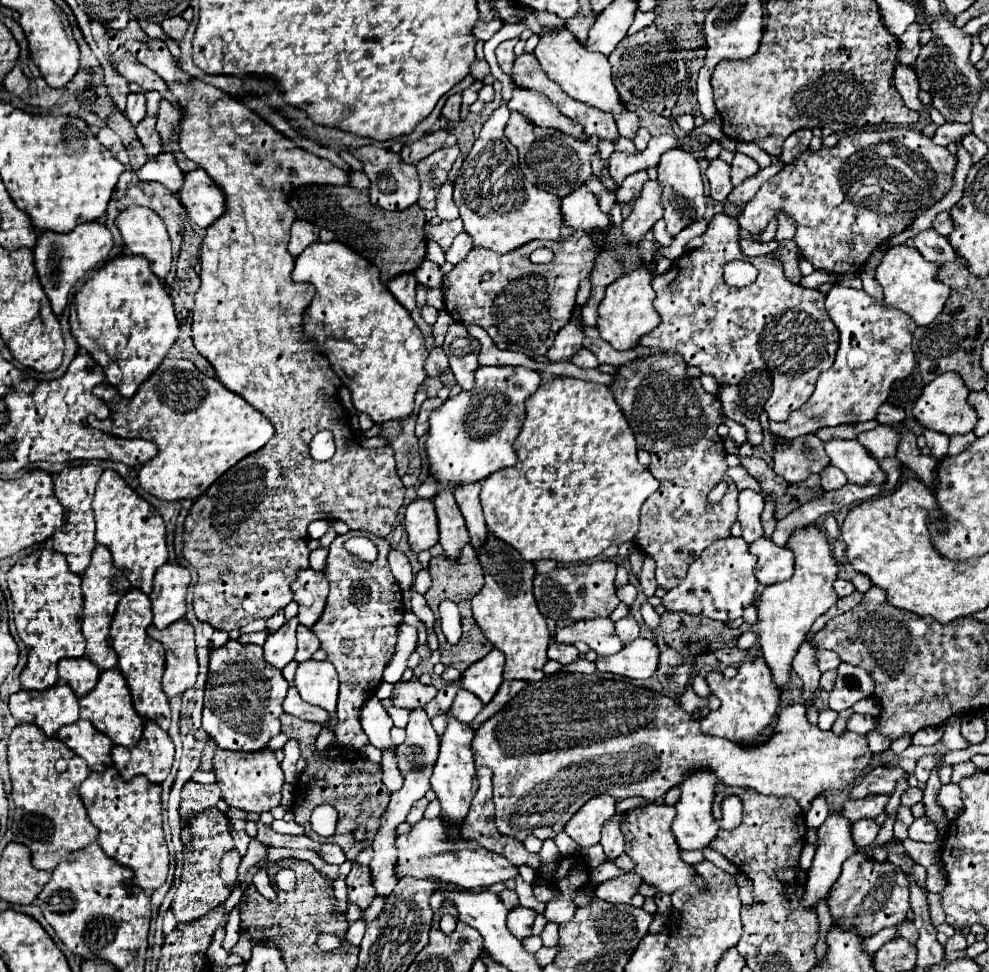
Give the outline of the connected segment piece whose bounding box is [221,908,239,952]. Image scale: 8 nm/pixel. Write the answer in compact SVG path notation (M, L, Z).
M235 908L231 914L229 914L229 920L227 920L227 934L225 934L225 940L221 942L221 946L229 952L239 940L239 910Z

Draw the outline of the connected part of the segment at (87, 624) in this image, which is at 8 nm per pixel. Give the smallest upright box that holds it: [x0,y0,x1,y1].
[81,544,131,670]

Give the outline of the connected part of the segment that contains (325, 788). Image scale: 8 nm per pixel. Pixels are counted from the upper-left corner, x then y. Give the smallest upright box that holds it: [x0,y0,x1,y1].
[280,713,391,861]

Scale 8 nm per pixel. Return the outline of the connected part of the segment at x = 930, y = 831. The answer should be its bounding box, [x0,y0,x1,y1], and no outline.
[909,816,937,842]

